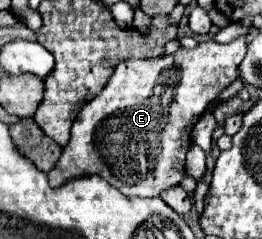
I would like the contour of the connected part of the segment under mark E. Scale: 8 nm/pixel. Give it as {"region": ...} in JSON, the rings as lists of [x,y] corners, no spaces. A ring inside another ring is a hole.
{"region":[[[238,38],[230,44],[202,42],[194,50],[180,48],[178,56],[162,56],[156,60],[128,60],[122,62],[106,88],[90,100],[78,114],[72,126],[72,138],[62,150],[58,164],[50,170],[48,180],[52,188],[60,188],[72,178],[98,174],[126,196],[156,198],[166,188],[176,188],[186,178],[186,152],[192,146],[190,132],[204,114],[206,106],[238,78],[238,66],[246,54],[246,38]]]}

